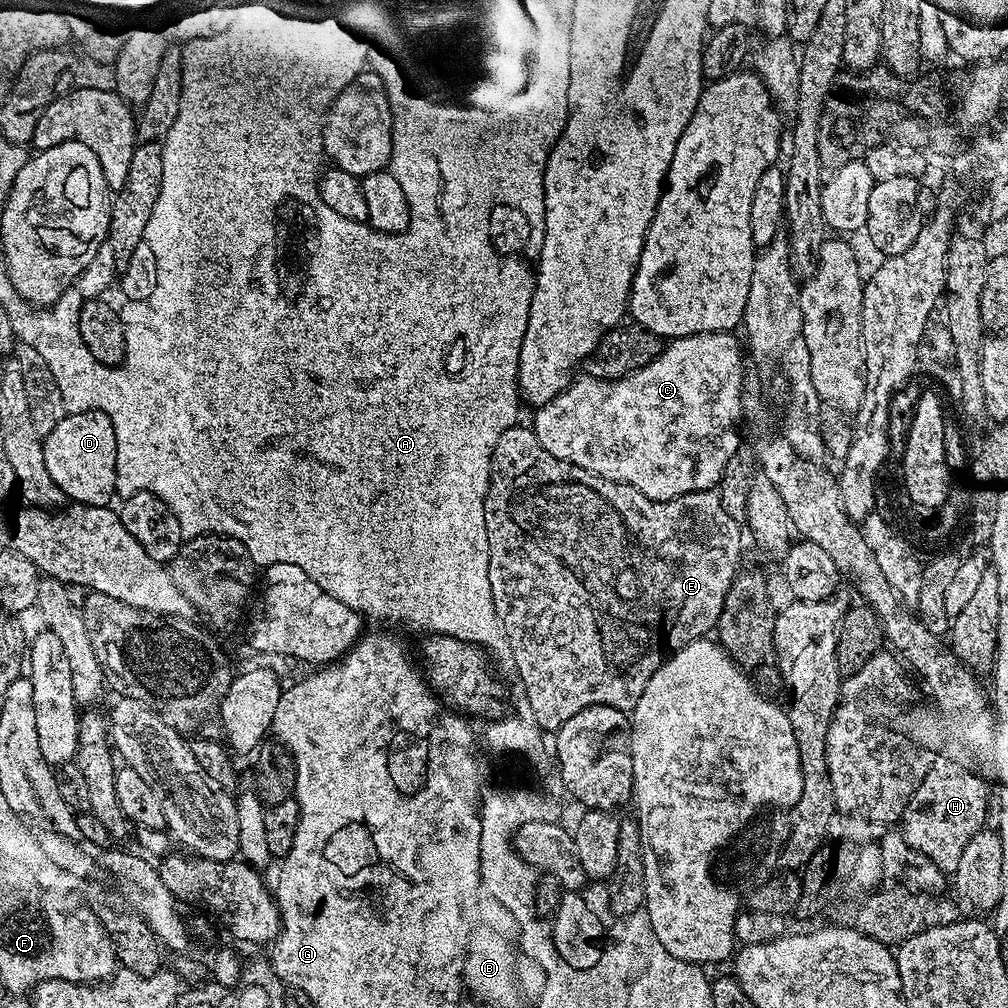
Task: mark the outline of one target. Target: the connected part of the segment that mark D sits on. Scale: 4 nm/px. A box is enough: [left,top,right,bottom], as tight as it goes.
[43,412,116,508]

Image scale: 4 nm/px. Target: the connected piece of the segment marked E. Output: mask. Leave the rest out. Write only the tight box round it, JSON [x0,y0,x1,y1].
[486,426,742,734]

